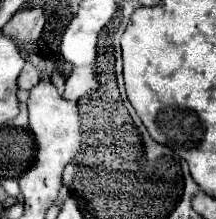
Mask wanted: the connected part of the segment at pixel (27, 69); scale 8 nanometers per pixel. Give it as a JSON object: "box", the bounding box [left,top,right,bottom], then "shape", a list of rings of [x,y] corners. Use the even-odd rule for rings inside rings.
{"box":[17,63,43,91],"shape":[[[25,63],[23,71],[21,71],[19,79],[17,79],[19,89],[27,89],[27,91],[29,91],[31,87],[35,87],[35,85],[41,81],[41,77],[43,77],[43,73],[41,73],[39,67],[35,67],[35,65],[31,65],[31,63]]]}

